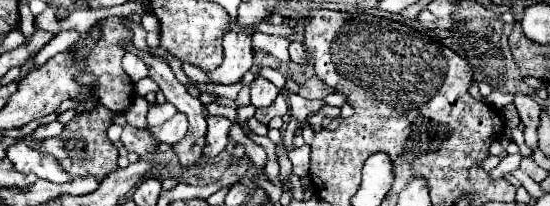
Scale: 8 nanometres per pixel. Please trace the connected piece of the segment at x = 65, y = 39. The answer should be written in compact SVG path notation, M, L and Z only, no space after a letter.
M63 30L63 32L59 32L59 34L57 34L55 38L51 38L49 44L37 54L35 66L45 64L51 56L55 56L55 54L59 54L59 52L69 52L79 38L81 38L81 34L79 34L77 30Z

